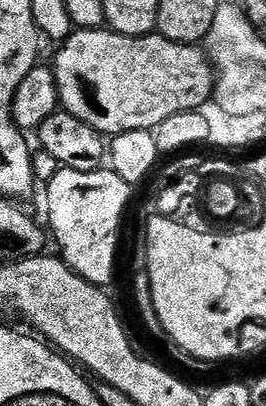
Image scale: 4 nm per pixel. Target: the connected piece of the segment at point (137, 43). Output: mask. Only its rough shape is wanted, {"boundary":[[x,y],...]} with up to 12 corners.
{"boundary":[[77,29],[60,108],[102,135],[214,96],[204,48]]}

